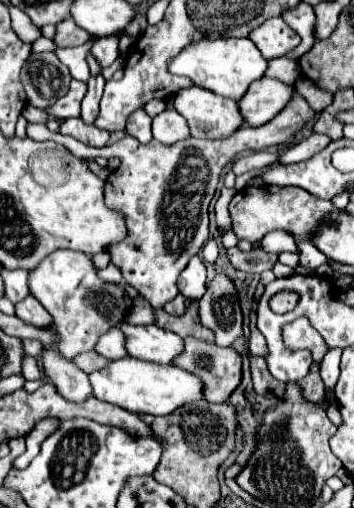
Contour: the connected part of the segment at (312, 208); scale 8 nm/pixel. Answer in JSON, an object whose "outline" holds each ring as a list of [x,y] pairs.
{"outline":[[[243,187],[231,199],[229,211],[233,219],[233,231],[239,239],[257,241],[273,229],[289,231],[295,239],[311,239],[319,221],[325,219],[331,211],[337,211],[331,201],[319,199],[301,187],[265,187],[263,191],[265,195],[261,195],[261,187]]]}

